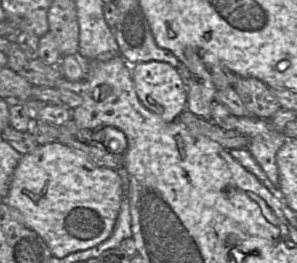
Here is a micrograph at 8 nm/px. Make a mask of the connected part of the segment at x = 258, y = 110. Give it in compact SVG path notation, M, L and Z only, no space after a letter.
M237 76L232 87L249 113L257 118L270 119L281 109L269 86L259 79Z

